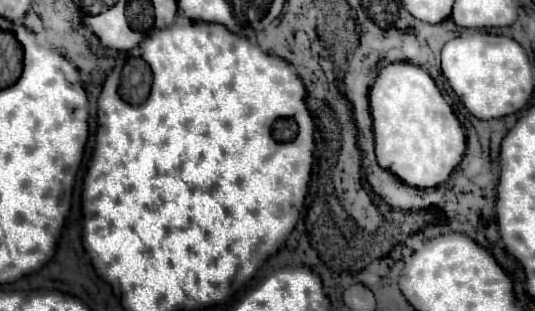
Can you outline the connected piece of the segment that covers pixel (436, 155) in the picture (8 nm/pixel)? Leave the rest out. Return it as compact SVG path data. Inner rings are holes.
M397 62L383 68L369 90L369 106L373 116L375 156L383 170L391 172L403 184L413 188L435 188L449 178L465 152L465 132L455 118L451 106L439 94L433 78L423 68L409 62Z

